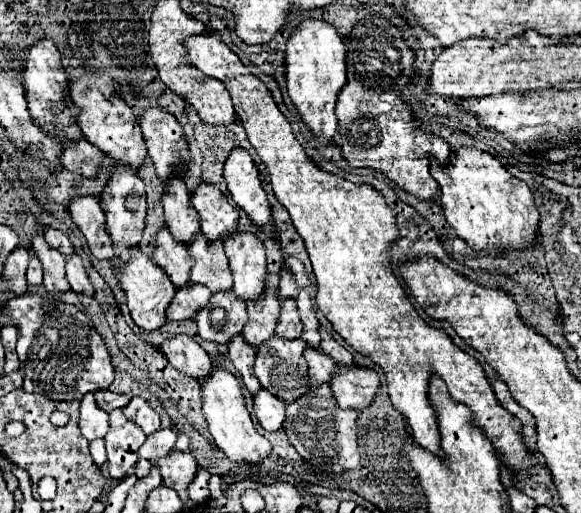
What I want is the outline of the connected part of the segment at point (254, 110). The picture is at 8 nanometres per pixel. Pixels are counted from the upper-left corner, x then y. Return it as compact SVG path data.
M209 32L209 34L195 36L195 38L187 38L185 46L187 46L187 52L191 56L193 66L197 66L207 78L215 78L215 80L223 82L227 92L231 94L237 118L245 126L245 132L247 132L247 138L249 138L251 146L259 152L261 160L265 162L265 166L269 170L269 182L273 186L273 192L275 192L277 200L291 214L293 226L295 226L295 230L299 232L299 236L305 242L305 248L307 248L311 264L313 264L313 274L317 278L317 306L323 310L323 314L331 322L333 330L355 352L359 352L363 356L369 356L377 366L383 368L387 384L389 384L389 398L391 398L395 410L401 412L401 416L407 420L409 428L413 430L411 432L413 440L421 448L429 450L435 456L443 454L439 426L437 426L437 416L435 416L435 410L433 410L431 400L429 400L429 380L433 376L439 376L441 380L445 380L449 396L455 402L465 404L471 410L473 426L481 428L483 434L487 436L487 440L491 440L493 448L501 454L503 464L507 468L513 468L517 474L531 476L533 462L529 460L529 448L523 442L523 434L521 434L523 432L523 424L517 418L513 418L507 410L499 408L499 402L497 402L497 398L493 394L493 388L491 388L489 380L483 374L483 368L469 354L465 354L457 346L453 346L453 342L447 338L447 334L441 328L431 328L417 314L417 310L409 302L403 286L395 278L394 271L392 272L391 258L389 258L387 250L397 238L401 238L401 234L397 230L395 214L385 204L385 198L373 186L367 186L367 184L357 186L357 184L351 184L351 182L347 182L347 180L343 180L343 178L339 178L335 174L319 170L305 156L303 146L293 136L287 118L279 112L279 108L273 102L271 92L267 90L267 86L261 80L257 80L249 72L249 68L245 64L241 64L237 54L231 52L227 48L227 44L221 42L219 34Z

